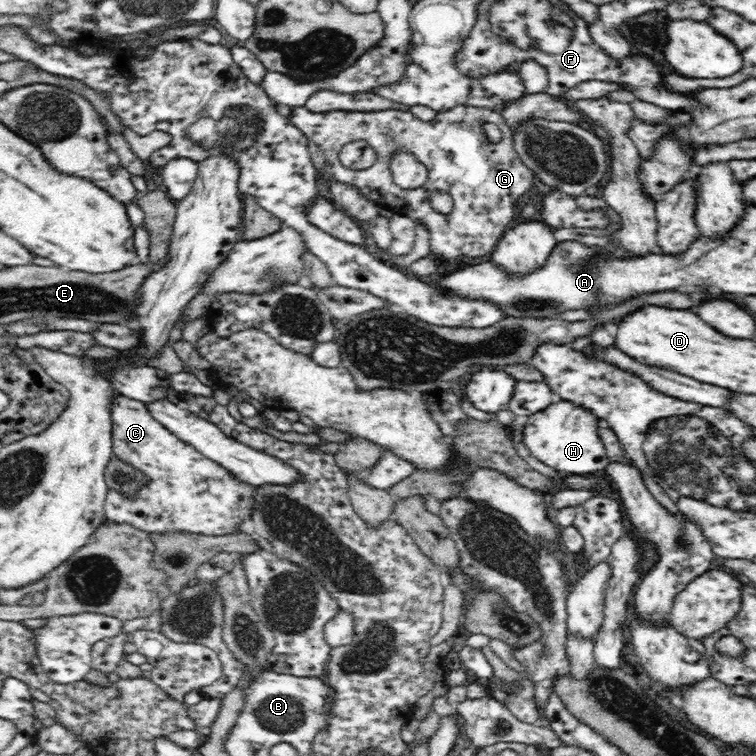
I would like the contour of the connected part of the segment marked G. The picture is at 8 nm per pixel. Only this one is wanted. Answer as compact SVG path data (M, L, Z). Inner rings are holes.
M458 105L448 110L437 112L430 122L416 118L412 112L398 109L384 109L372 112L350 112L335 110L330 112L310 112L305 106L291 107L289 121L299 128L308 139L310 158L322 177L328 181L350 185L382 210L392 210L394 215L412 218L418 224L424 224L430 233L431 252L442 258L456 256L486 256L494 251L496 244L502 239L504 230L516 216L516 202L532 188L535 175L518 156L513 145L513 132L501 113L484 107ZM492 122L502 132L499 142L492 143L486 137L482 124ZM363 140L375 150L375 163L367 169L347 169L339 159L342 146L350 142ZM396 152L409 152L428 169L428 181L416 190L403 190L394 183L390 171L390 156ZM432 192L446 192L452 196L454 210L450 214L435 212L431 204Z

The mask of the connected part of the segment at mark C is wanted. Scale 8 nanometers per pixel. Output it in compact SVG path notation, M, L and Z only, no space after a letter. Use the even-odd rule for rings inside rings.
M124 395L114 396L112 448L116 459L143 472L147 483L133 497L110 490L105 502L105 519L128 523L149 533L191 532L224 536L236 532L254 510L254 485L242 482L164 428L150 415L146 403Z

